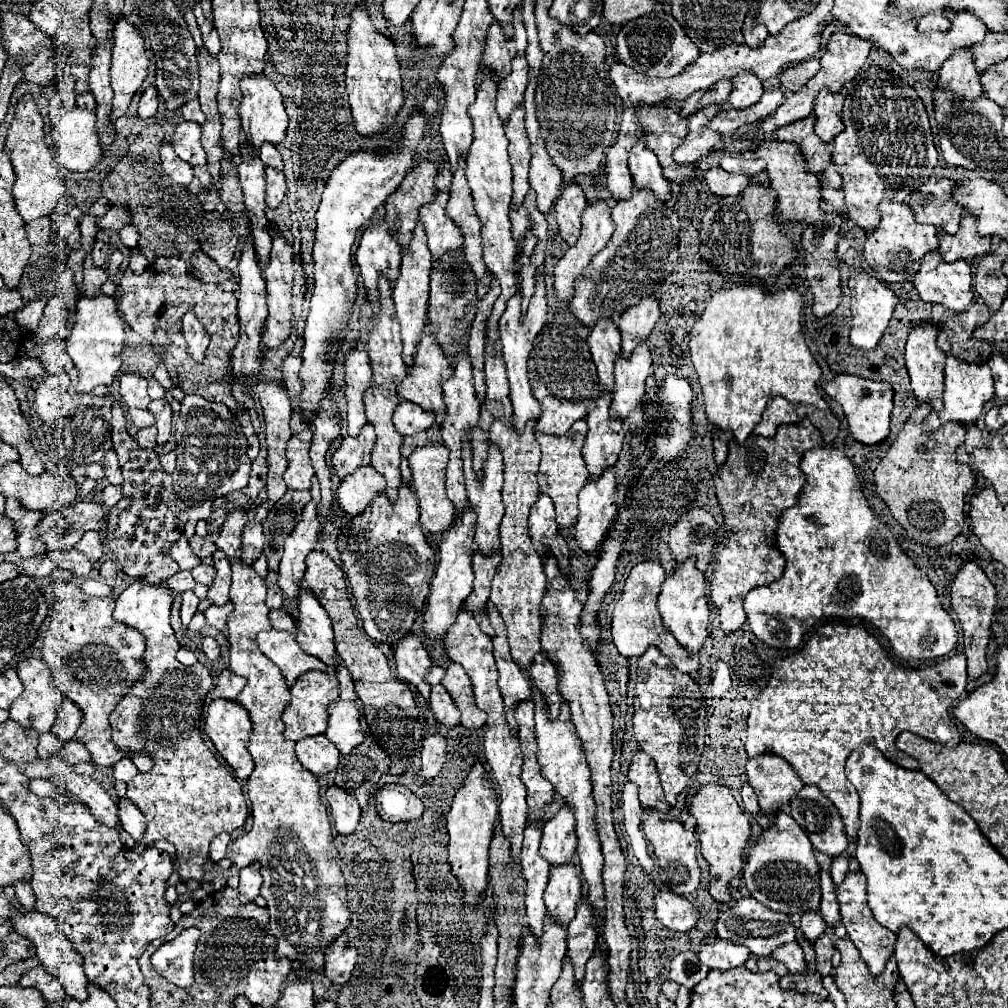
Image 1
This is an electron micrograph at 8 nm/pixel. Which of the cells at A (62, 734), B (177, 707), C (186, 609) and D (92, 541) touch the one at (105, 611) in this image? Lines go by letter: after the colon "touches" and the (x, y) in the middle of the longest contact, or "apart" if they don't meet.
A: touches (81, 714)
B: touches (128, 691)
C: apart
D: apart

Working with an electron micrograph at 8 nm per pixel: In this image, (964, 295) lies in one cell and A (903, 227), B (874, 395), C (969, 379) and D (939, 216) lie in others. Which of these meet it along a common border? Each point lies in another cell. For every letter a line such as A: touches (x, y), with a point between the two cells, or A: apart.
A: touches (920, 262)
B: apart
C: apart
D: apart

